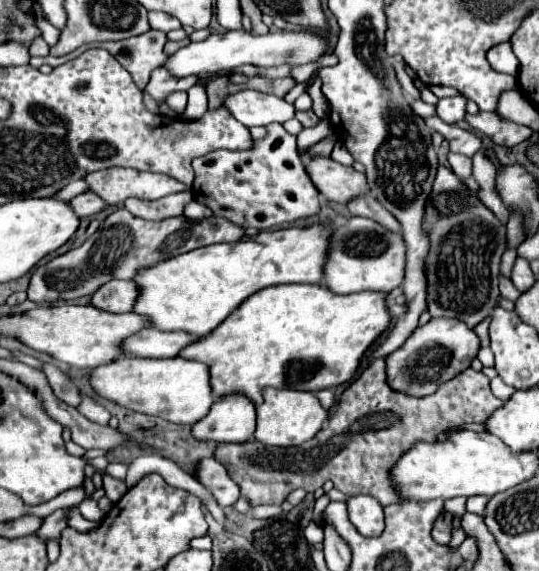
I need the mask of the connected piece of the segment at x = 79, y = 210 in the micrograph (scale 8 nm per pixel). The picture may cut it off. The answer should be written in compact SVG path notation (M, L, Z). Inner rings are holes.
M86 191L82 195L76 195L74 199L68 201L68 205L72 207L72 211L76 211L76 215L80 217L90 217L90 215L96 215L98 211L102 211L106 207L106 203L94 195L92 191Z

